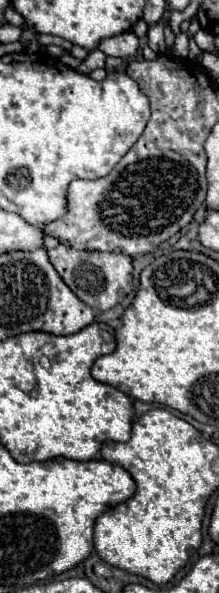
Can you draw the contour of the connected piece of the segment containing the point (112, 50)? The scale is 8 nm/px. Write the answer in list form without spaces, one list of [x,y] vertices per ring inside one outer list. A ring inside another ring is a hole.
[[[127,30],[123,34],[117,34],[117,36],[111,36],[111,38],[105,38],[99,42],[99,50],[105,56],[129,58],[137,52],[137,48],[139,48],[139,38],[135,36],[133,30]]]

